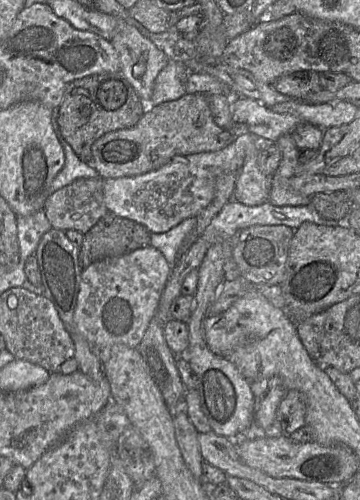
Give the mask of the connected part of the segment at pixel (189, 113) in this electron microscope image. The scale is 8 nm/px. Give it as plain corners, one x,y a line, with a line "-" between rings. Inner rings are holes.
185,94
177,100
163,102
143,114
138,123
125,129
108,132
95,140
91,146
92,157
88,163
102,179
136,176
156,170
177,155
221,150
235,141
240,131
219,127
212,116
207,95

